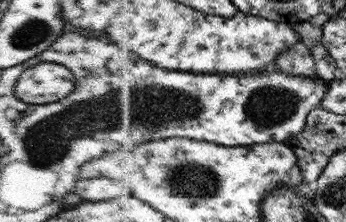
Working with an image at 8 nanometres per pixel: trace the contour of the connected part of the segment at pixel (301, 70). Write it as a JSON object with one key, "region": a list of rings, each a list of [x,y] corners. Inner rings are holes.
{"region":[[[305,42],[296,43],[290,50],[285,50],[276,59],[276,65],[289,75],[321,78],[312,49]]]}

